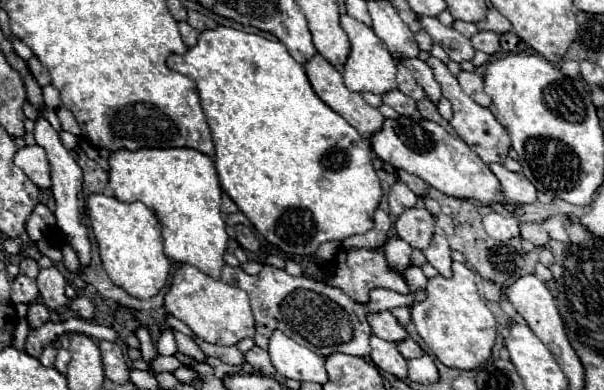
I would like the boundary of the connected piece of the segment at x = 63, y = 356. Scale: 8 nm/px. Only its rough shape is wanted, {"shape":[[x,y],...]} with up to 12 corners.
{"shape":[[57,348],[55,368],[67,374],[69,350]]}

